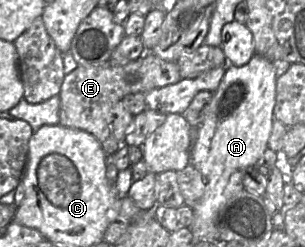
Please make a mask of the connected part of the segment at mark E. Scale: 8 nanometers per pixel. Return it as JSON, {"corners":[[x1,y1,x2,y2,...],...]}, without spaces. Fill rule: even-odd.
{"corners":[[146,52,141,58,127,64,105,63,97,66,78,65,65,75,59,93,59,125,92,134,100,142,106,155,112,155,122,145,111,136,110,112,126,95,147,94,149,91,182,80,176,62,166,62]]}

